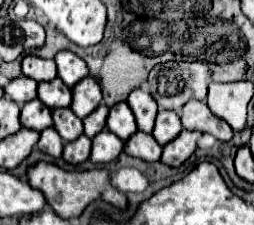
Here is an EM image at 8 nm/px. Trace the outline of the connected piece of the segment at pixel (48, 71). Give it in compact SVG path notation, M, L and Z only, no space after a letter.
M28 55L24 57L22 61L22 71L26 77L42 83L42 81L52 81L56 77L56 63L54 61L48 61L48 59L40 59L40 57L34 57L34 55Z

